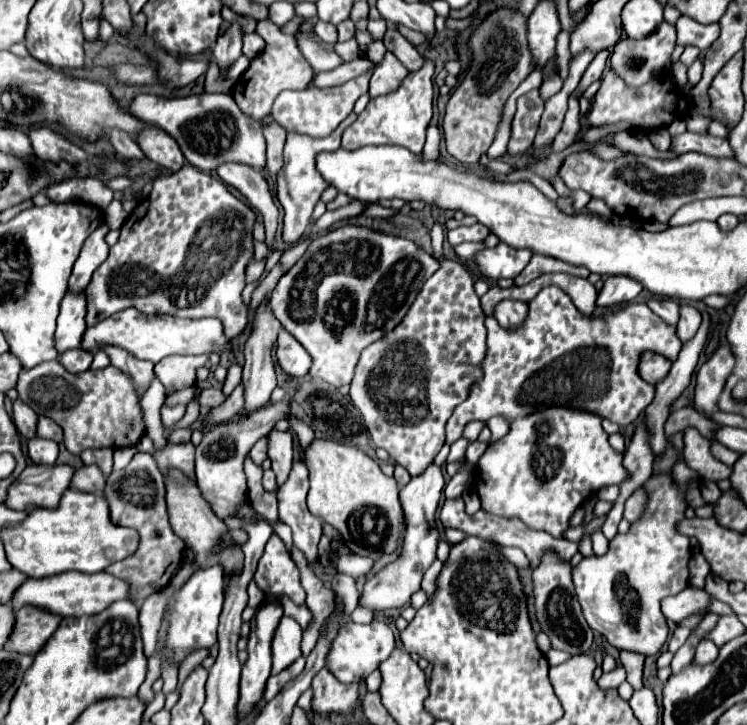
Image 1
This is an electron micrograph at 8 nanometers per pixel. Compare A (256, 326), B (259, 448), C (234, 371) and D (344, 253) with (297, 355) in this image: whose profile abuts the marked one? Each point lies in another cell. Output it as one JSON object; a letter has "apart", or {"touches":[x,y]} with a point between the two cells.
{"A":{"touches":[275,347]},"B":"apart","C":"apart","D":{"touches":[301,345]}}

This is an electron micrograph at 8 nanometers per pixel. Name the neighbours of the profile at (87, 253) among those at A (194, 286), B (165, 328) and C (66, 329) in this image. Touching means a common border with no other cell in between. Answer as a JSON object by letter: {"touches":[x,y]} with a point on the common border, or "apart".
{"A":{"touches":[96,269]},"B":"apart","C":{"touches":[75,293]}}

